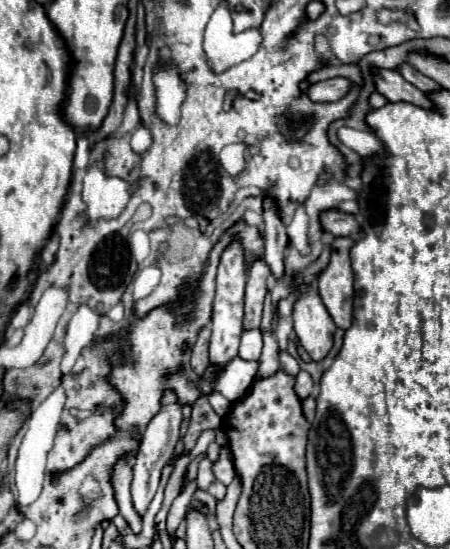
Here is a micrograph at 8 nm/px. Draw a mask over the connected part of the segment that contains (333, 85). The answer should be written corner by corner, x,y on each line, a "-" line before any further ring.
329,78
323,82
311,84
307,90
307,96
313,102
335,102
349,90
349,86
351,82
347,78

